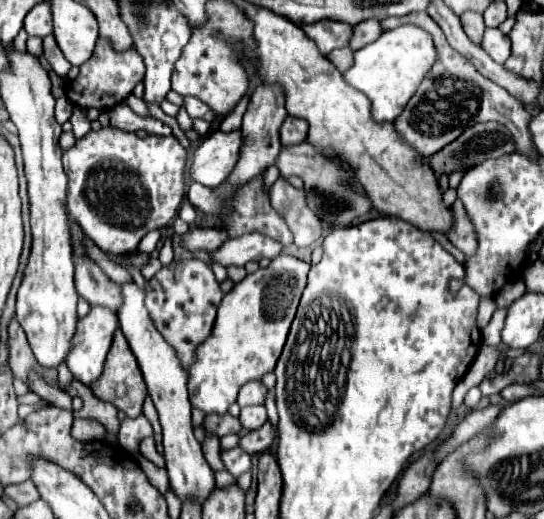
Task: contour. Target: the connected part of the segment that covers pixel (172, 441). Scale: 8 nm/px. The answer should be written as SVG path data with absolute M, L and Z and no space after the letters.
M135 281L121 285L123 305L119 307L119 325L123 335L129 341L129 347L141 367L141 373L145 377L149 395L153 397L153 403L159 411L159 421L163 427L163 457L167 463L167 475L171 489L175 495L185 501L191 499L195 503L205 503L211 491L215 491L215 475L211 467L207 465L199 441L193 437L193 425L191 425L191 403L187 393L187 373L179 357L175 355L175 349L159 335L157 327L153 325L149 311L145 307L145 291L135 285Z

